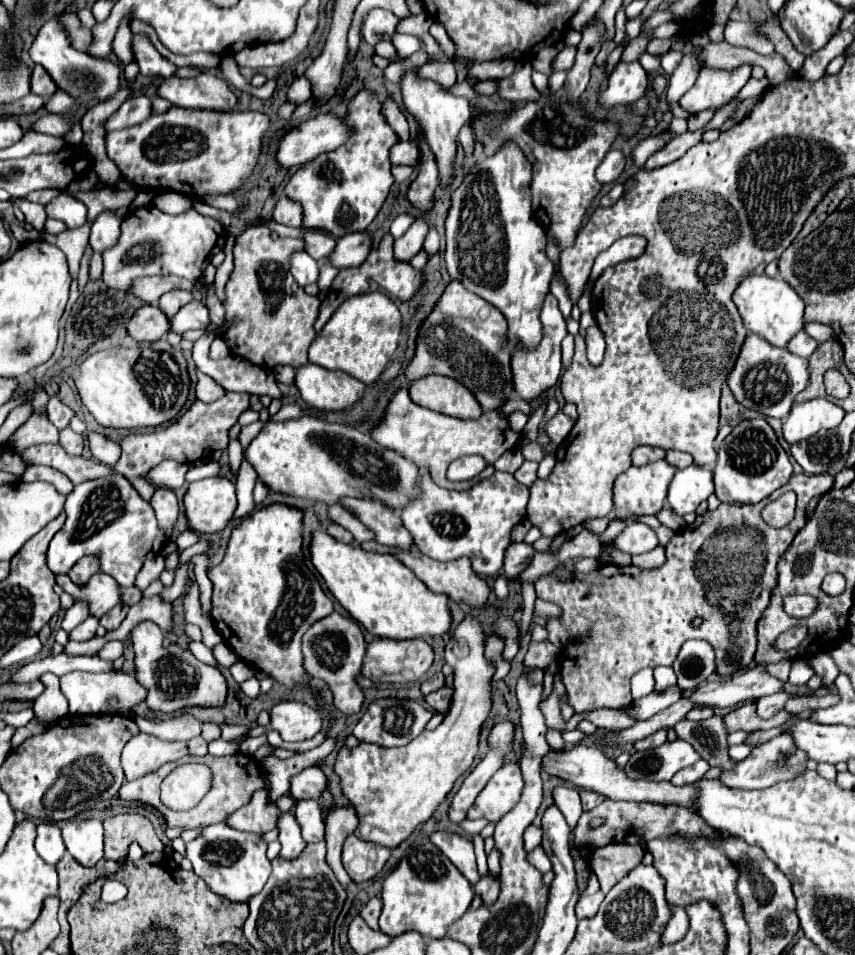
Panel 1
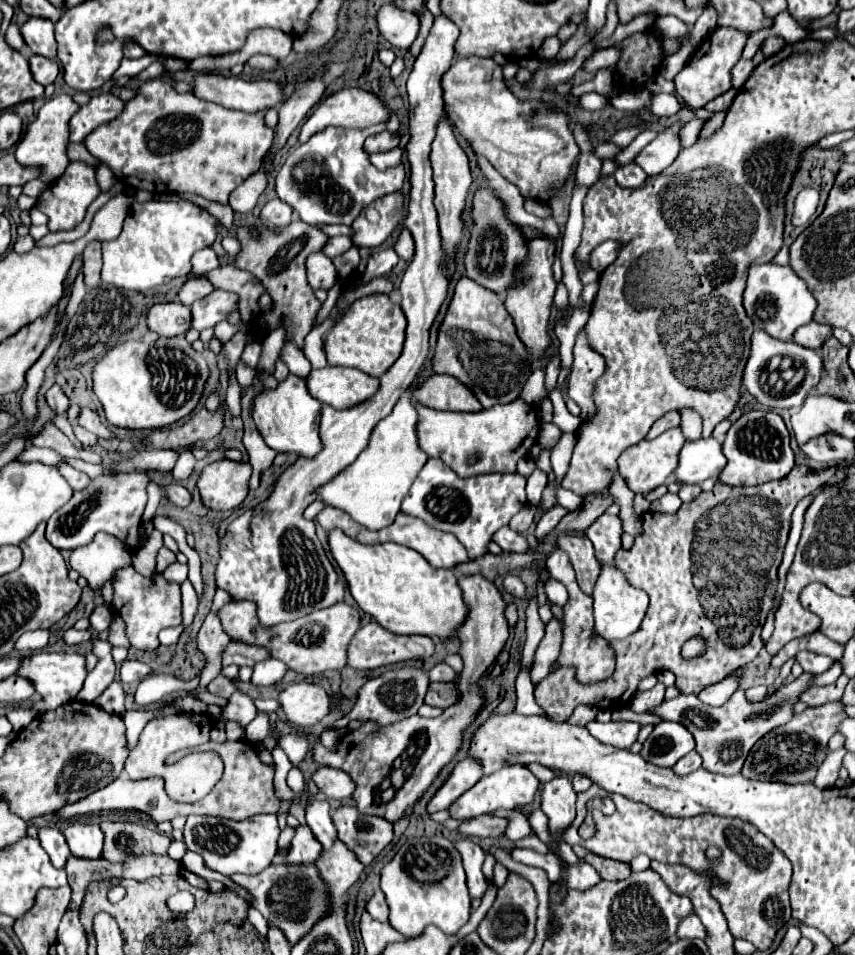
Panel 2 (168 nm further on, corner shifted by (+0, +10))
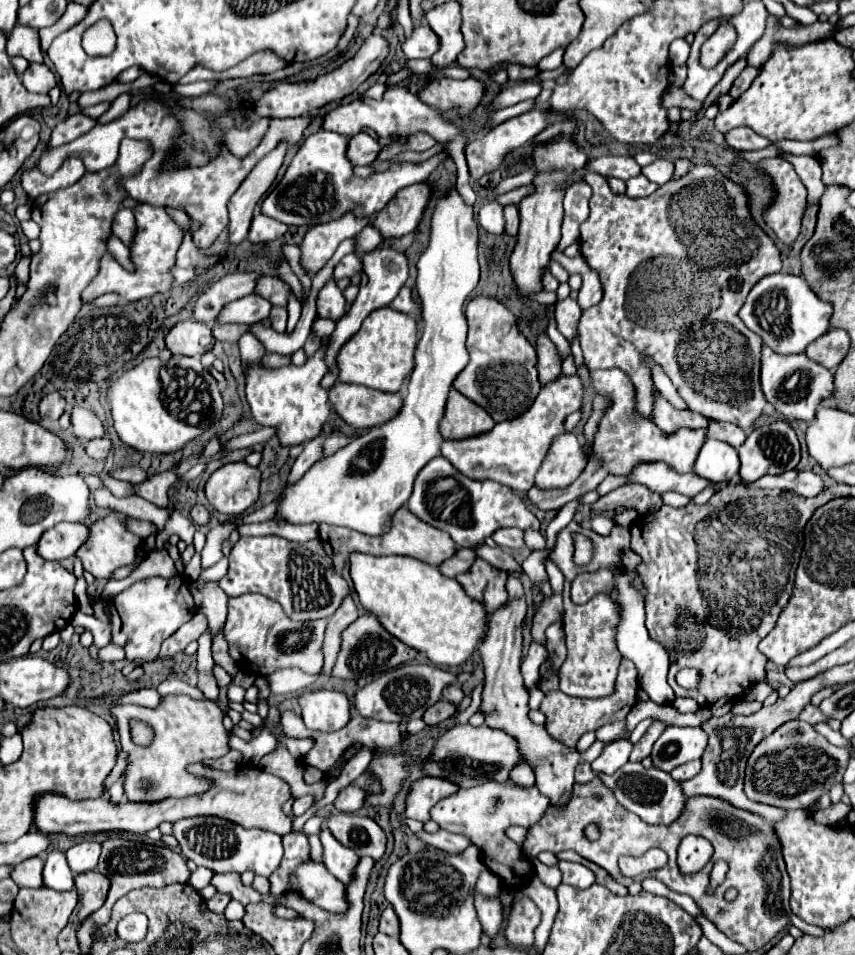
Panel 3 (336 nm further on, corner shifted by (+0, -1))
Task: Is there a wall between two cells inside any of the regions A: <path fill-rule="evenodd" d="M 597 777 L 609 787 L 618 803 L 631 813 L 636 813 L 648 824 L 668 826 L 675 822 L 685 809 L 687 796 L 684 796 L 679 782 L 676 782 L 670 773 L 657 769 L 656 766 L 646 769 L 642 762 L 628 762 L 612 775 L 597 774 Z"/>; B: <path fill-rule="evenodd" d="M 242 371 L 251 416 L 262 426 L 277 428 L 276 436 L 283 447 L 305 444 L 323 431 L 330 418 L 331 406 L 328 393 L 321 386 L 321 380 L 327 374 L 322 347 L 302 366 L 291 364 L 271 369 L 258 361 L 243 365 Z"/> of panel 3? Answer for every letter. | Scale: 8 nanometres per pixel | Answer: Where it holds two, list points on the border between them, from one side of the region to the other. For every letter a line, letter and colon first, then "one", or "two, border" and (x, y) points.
A: one
B: one

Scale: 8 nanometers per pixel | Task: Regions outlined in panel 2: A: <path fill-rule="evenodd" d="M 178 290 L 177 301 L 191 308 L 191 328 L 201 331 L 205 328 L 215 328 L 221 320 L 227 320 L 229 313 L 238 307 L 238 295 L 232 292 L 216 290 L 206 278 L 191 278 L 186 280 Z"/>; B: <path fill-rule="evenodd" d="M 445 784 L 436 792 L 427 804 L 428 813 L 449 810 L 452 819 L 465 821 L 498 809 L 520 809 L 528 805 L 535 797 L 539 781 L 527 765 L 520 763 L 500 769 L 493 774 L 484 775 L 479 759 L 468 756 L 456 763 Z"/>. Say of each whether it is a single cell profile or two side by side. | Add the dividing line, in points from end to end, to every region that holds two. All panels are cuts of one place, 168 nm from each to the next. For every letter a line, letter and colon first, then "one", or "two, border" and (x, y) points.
A: two, border (215, 289), (201, 298), (188, 305)
B: two, border (484, 776), (466, 790), (449, 809)

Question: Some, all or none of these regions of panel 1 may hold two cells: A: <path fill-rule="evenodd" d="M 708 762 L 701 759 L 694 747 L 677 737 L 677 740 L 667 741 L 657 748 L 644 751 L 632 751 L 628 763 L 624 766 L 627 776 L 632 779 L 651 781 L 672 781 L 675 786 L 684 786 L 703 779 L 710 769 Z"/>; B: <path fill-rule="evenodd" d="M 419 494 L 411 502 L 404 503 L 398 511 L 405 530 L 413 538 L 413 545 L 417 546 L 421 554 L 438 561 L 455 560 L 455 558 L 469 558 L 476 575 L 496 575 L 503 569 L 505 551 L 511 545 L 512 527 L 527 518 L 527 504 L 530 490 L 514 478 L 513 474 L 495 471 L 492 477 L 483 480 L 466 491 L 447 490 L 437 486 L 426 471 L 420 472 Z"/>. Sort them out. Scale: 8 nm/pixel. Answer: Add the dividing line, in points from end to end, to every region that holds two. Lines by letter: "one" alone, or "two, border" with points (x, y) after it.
A: two, border (700, 759), (682, 767), (671, 780)
B: one

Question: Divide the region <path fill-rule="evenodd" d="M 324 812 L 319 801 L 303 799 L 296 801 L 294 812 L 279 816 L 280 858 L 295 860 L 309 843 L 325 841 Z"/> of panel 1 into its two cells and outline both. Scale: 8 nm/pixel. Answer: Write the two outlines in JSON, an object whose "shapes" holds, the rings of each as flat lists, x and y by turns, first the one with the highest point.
{"shapes":[[[314,799,297,800,294,815,301,828,304,841,317,843,325,841,325,810,321,809,319,801]],[[294,812,282,813,277,821,279,828,277,840,281,845,279,857,286,860,295,860,303,853,308,844,302,837,301,828,296,821]]]}

